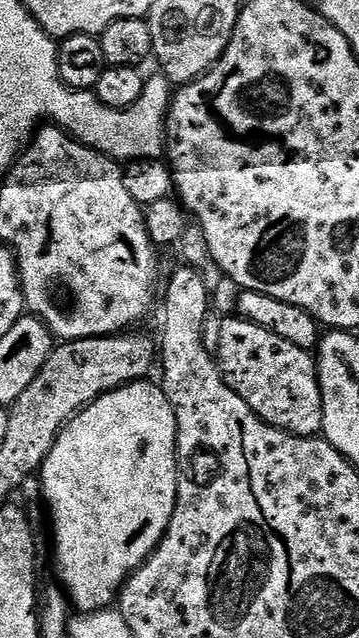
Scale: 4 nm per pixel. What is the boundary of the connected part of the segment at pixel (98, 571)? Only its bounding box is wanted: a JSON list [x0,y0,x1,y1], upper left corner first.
[37,382,179,613]

